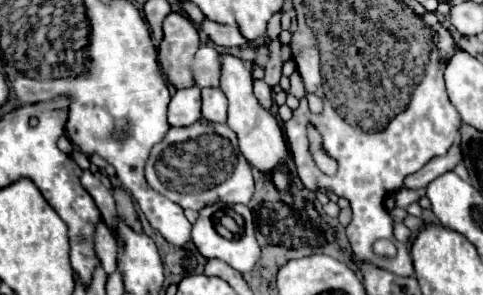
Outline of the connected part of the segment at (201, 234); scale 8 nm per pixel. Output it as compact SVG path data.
M216 204L200 210L200 216L192 228L192 240L198 248L198 252L208 260L210 258L224 260L226 264L230 264L232 268L236 268L242 274L250 272L256 266L256 262L260 260L260 244L256 240L252 214L244 212L244 220L246 220L244 234L240 238L226 240L214 228L212 216L216 210L218 210Z

